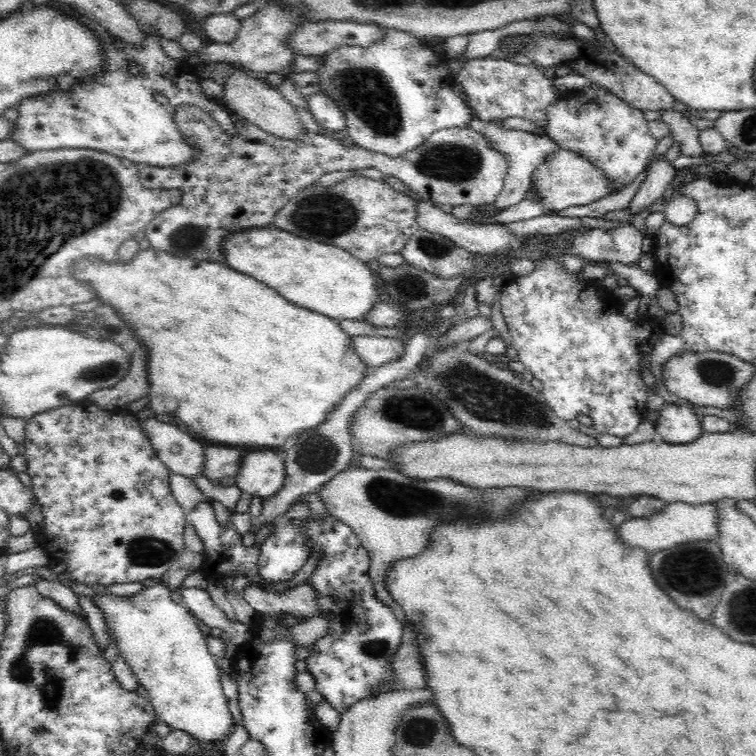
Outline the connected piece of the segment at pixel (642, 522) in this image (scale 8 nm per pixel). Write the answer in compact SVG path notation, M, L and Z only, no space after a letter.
M665 502L664 508L644 516L632 517L617 528L617 534L628 547L642 548L650 554L692 542L717 542L720 536L719 518L714 503L688 504L684 502Z

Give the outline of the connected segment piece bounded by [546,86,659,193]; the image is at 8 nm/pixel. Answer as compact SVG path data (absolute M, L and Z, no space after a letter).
M585 86L568 93L564 98L552 103L546 111L547 135L560 147L579 153L605 174L616 193L624 190L628 184L636 180L638 174L644 172L646 164L659 140L656 140L648 130L648 121L643 111L630 106L625 100L611 93L604 87Z

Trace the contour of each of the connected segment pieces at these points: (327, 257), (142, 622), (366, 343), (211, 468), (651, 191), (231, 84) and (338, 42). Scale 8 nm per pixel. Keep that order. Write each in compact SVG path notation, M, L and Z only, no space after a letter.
M278 227L249 228L230 233L221 242L225 264L235 271L251 276L273 288L282 298L296 306L319 312L333 319L360 320L376 304L383 300L375 273L366 262L358 260L343 248L308 240Z
M164 574L158 584L144 587L132 596L96 592L91 598L103 612L108 634L116 644L118 656L126 661L134 672L138 685L146 690L158 721L164 722L172 729L184 730L192 736L194 742L202 741L216 750L213 744L220 739L227 741L233 731L234 720L222 691L217 658L208 651L206 645L205 630L198 626L193 613L188 612L186 607L177 605L172 599L167 583L169 574Z
M360 335L351 338L351 344L358 358L366 366L378 368L383 364L390 363L400 358L405 349L404 341L384 336Z
M214 444L207 446L204 455L204 477L214 482L234 480L240 472L244 455L238 447Z
M664 158L658 159L647 168L647 176L632 198L632 202L627 207L630 214L648 210L651 204L654 204L659 198L663 197L666 186L674 180L676 170L672 166L672 161Z
M228 70L223 87L224 94L220 101L230 112L235 112L271 135L286 140L301 141L303 139L307 130L300 122L296 107L268 82L253 78L242 71L230 72Z
M326 20L306 23L287 38L287 46L296 55L322 57L344 45L368 48L374 41L384 38L384 30L375 22Z

